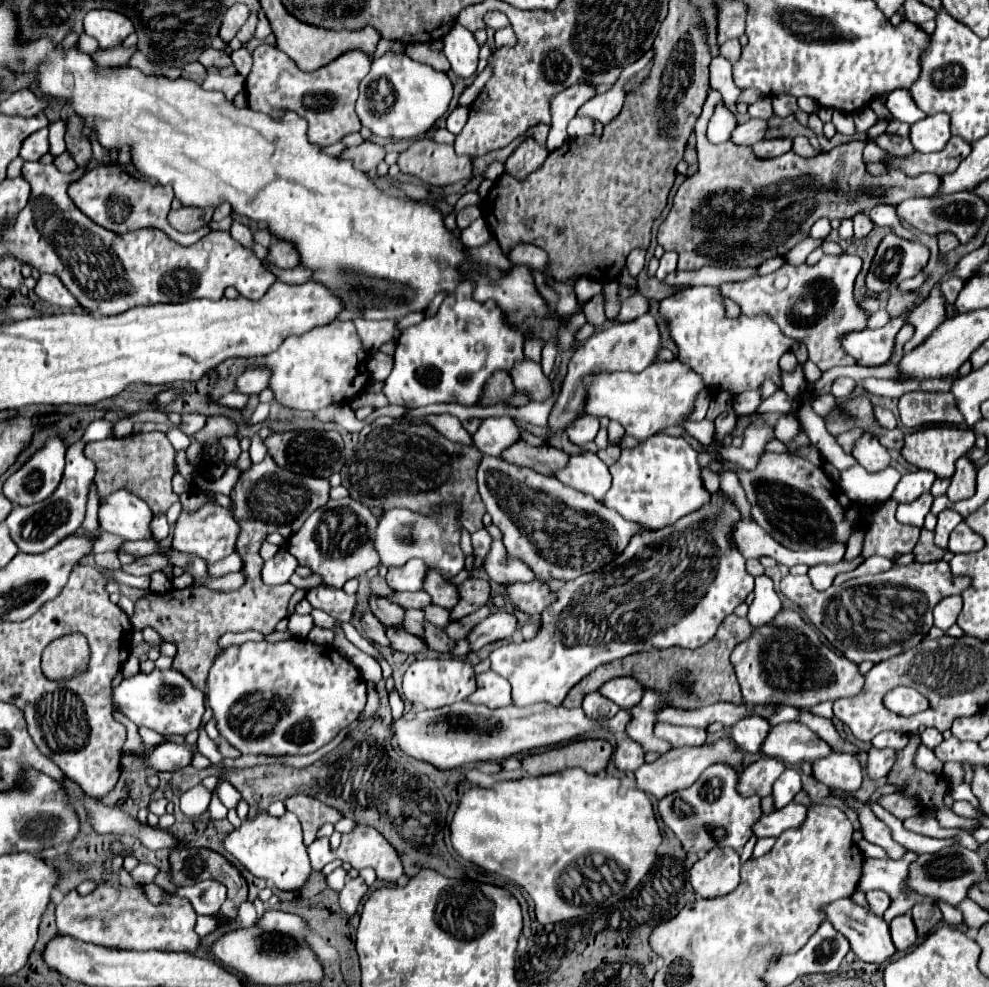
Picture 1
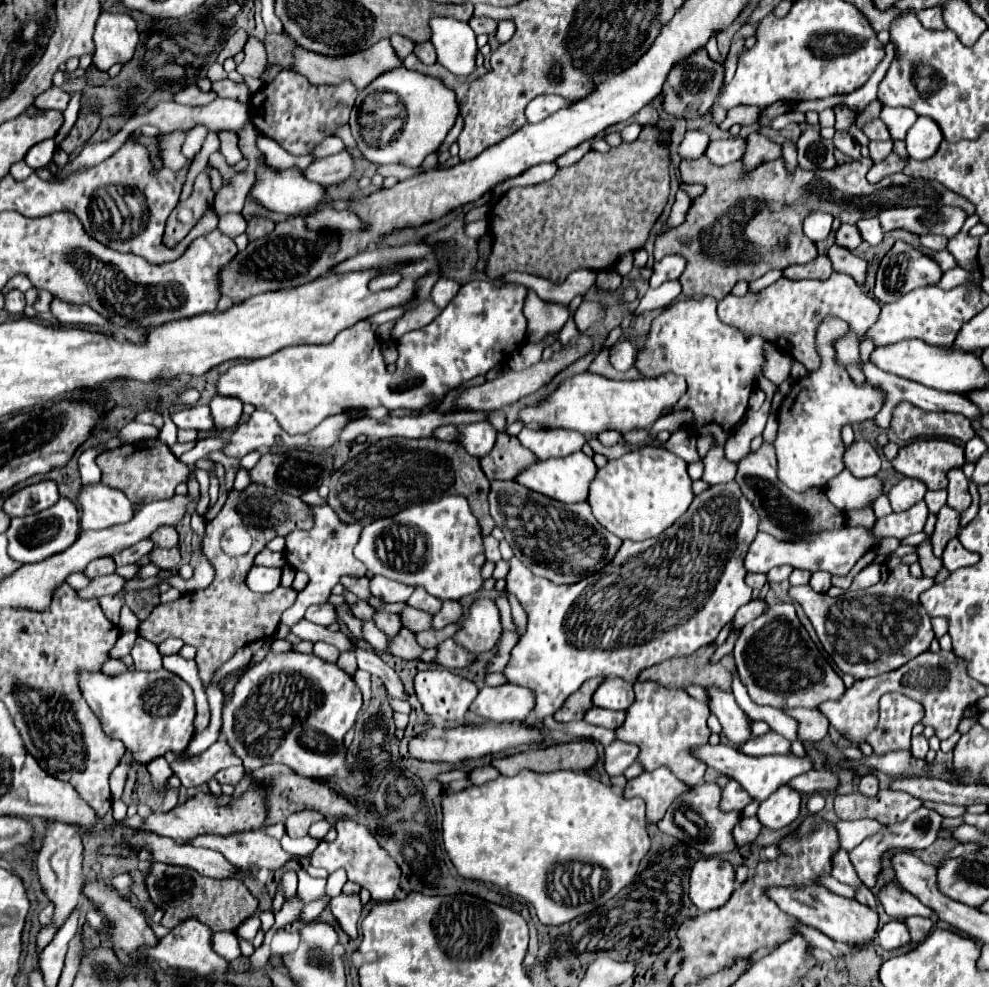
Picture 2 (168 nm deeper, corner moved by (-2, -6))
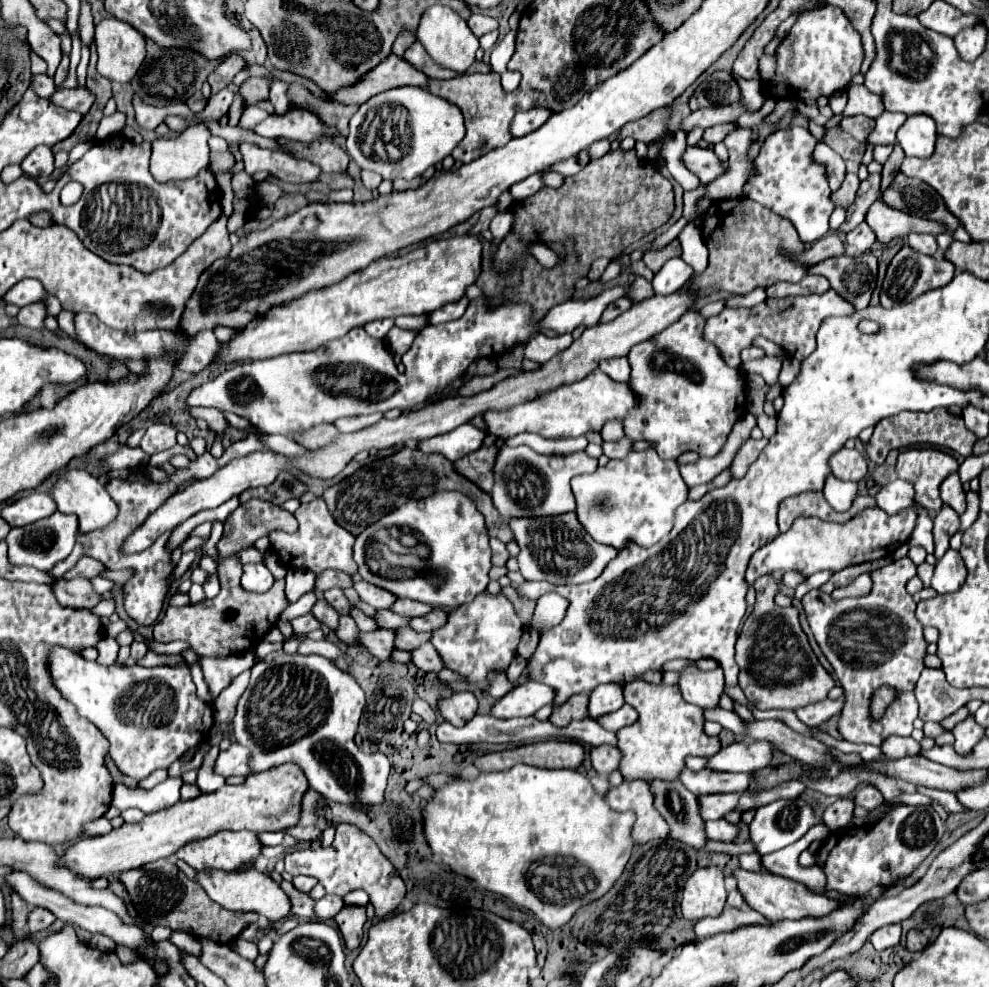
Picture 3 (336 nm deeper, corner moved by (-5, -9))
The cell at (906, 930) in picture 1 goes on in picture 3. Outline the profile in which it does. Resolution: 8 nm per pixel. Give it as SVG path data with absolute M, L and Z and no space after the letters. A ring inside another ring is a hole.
M889 924L887 928L879 928L871 934L871 944L877 950L887 950L901 942L901 924Z

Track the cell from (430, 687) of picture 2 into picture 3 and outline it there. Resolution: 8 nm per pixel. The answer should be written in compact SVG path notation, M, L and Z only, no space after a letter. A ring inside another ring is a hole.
M453 692L449 698L437 702L437 712L453 726L467 724L477 712L477 698L473 692Z

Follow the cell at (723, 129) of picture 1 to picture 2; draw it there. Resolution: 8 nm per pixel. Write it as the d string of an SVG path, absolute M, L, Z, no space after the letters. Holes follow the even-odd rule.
M686 131L680 147L678 147L678 155L682 161L692 161L704 155L704 149L708 147L708 135L702 131Z

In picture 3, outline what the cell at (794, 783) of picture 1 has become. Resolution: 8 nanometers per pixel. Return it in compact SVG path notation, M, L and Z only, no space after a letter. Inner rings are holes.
M775 800L757 808L755 818L749 824L751 842L757 852L765 856L797 842L815 822L813 810L805 800Z

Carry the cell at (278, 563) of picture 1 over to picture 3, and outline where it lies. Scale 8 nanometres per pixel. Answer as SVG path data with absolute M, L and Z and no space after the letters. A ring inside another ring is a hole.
M245 564L243 566L243 578L241 578L241 586L249 592L257 592L263 594L273 586L275 578L269 572L267 566L263 564Z

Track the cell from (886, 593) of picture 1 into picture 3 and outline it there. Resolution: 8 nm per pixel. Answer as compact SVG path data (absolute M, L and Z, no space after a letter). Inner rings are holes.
M901 558L895 560L875 572L871 572L873 578L873 590L863 596L863 598L843 598L843 600L833 600L829 594L821 592L821 590L811 590L803 596L803 608L807 614L807 622L813 630L813 636L817 640L817 644L821 646L825 658L831 662L839 684L845 688L845 698L847 704L839 716L839 732L843 734L845 740L849 742L867 742L873 746L881 746L883 738L887 736L911 736L913 732L913 720L917 718L917 700L913 696L913 688L915 682L921 674L921 670L925 668L923 658L927 656L927 640L923 638L923 626L919 624L919 620L915 618L915 600L911 598L911 594L905 590L905 584L909 582L909 578L913 578L913 562L909 558ZM873 652L883 652L881 660L877 664L869 664L861 660L861 654L873 654ZM881 684L889 684L893 688L897 688L897 700L887 708L885 716L879 722L873 722L869 718L869 700L873 690L877 690Z

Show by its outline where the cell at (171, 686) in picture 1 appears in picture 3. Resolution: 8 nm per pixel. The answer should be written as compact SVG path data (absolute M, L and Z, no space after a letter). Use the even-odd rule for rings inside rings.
M59 646L51 650L49 666L53 682L61 690L61 694L75 704L79 716L91 720L103 732L103 736L111 742L109 756L123 774L135 780L143 780L157 768L169 768L173 760L177 760L189 748L209 738L209 730L213 726L213 710L197 696L197 688L191 680L187 666L173 666L173 668L171 666L143 668L139 664L101 666Z

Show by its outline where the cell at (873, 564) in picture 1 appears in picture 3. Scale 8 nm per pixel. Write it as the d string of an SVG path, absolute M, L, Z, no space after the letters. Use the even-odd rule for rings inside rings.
M861 574L859 578L855 578L849 586L845 588L837 588L833 590L833 598L841 600L841 598L855 598L855 596L865 596L867 592L871 592L871 576L869 574Z

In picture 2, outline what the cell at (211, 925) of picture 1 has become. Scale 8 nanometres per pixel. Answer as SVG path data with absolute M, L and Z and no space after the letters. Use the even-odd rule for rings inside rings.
M232 931L214 933L212 935L212 947L216 949L216 953L220 953L220 957L224 957L228 961L240 957L240 945L236 943L236 933L232 933Z

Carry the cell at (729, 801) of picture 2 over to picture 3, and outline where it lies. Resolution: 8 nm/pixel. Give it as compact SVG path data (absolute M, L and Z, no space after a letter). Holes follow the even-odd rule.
M709 794L709 796L699 796L701 804L701 816L703 820L719 820L725 818L729 812L735 810L735 804L739 802L739 794Z

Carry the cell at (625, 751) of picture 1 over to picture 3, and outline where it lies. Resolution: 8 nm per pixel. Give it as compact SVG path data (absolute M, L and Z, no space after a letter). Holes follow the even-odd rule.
M597 746L591 750L591 762L597 774L609 776L619 768L619 760L621 760L621 754L617 746Z

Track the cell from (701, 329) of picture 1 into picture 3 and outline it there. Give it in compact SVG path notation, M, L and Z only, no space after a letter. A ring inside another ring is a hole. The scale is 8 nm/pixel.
M689 310L651 340L635 344L627 356L631 364L629 384L639 394L641 404L625 416L625 436L653 442L665 460L675 460L687 450L695 450L699 456L717 456L747 408L743 372L723 364L719 348L703 340L705 322L707 318L699 310ZM657 352L667 352L669 358L663 362Z

